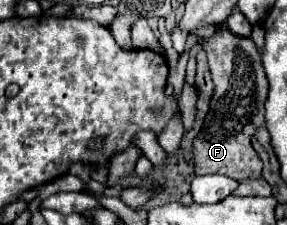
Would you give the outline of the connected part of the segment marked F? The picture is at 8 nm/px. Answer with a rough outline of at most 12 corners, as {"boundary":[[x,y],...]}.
{"boundary":[[252,39],[198,43],[214,95],[192,143],[196,175],[262,175],[250,145],[268,81]]}

